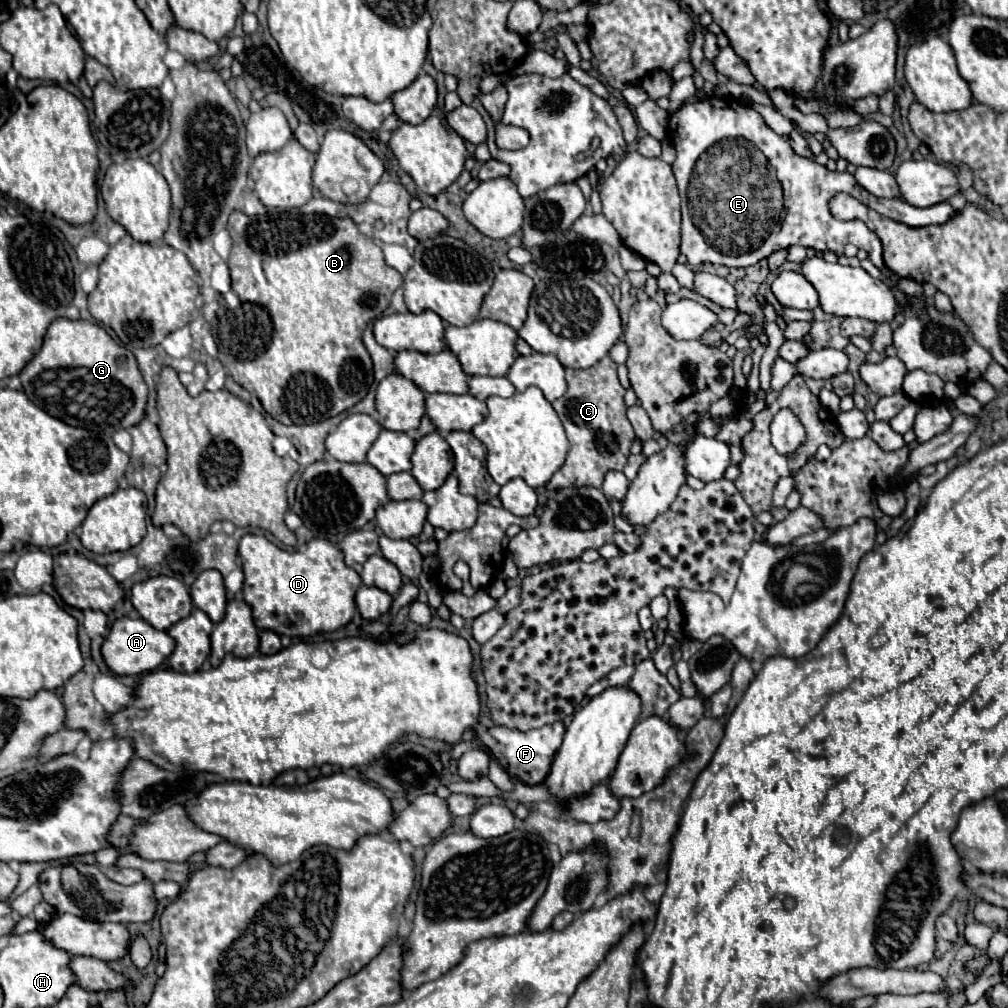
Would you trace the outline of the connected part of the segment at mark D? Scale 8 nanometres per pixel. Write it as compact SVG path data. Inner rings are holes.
M246 534L240 540L240 558L242 558L242 570L244 570L244 600L252 606L254 624L262 630L274 630L282 636L290 638L306 638L314 636L318 632L334 632L342 626L346 626L354 614L354 594L362 586L362 580L356 570L348 568L344 564L344 554L338 546L328 542L326 538L314 538L308 542L304 552L286 552L272 544L266 536Z

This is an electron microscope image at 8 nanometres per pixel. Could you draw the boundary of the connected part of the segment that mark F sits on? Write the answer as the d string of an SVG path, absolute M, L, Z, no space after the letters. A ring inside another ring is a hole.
M554 722L536 730L520 732L520 730L510 730L504 726L494 726L482 734L476 736L482 744L486 744L492 750L492 756L502 764L502 768L514 776L520 778L524 784L540 784L546 778L546 772L550 772L550 764L554 760L554 754L558 752L564 736L564 724Z

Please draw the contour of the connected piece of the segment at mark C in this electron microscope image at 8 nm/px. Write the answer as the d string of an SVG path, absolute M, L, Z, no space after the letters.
M610 356L602 358L598 364L586 370L566 370L568 392L558 398L552 406L560 416L568 442L570 452L564 466L552 476L548 482L550 490L570 488L570 486L594 486L600 488L604 474L608 470L622 470L628 456L630 446L634 440L634 430L630 420L626 418L626 404L624 404L624 388L618 382L616 364Z

